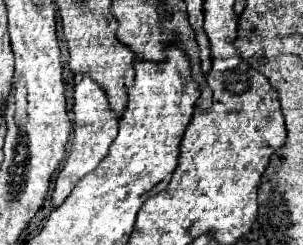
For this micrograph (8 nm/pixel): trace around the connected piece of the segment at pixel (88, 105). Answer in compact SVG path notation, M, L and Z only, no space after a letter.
M88 76L82 78L82 82L74 88L74 106L72 106L72 140L68 144L68 158L62 162L62 168L56 176L54 182L54 192L52 192L52 204L50 208L58 208L68 194L72 192L72 188L76 186L76 182L86 176L88 172L92 172L100 160L108 154L110 144L114 142L118 134L118 118L114 112L110 112L108 108L108 100L106 94L102 92L102 88L98 84L94 84Z

